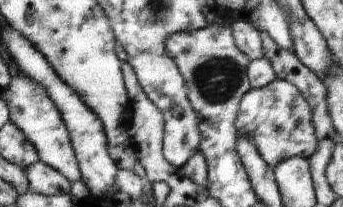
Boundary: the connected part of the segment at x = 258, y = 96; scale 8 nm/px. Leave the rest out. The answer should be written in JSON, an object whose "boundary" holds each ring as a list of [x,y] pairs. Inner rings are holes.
{"boundary":[[[276,79],[262,88],[251,88],[246,92],[239,104],[235,127],[239,136],[248,136],[252,140],[262,160],[272,168],[290,157],[302,156],[308,159],[317,149],[318,138],[312,122],[312,109],[298,88],[288,81]]]}

